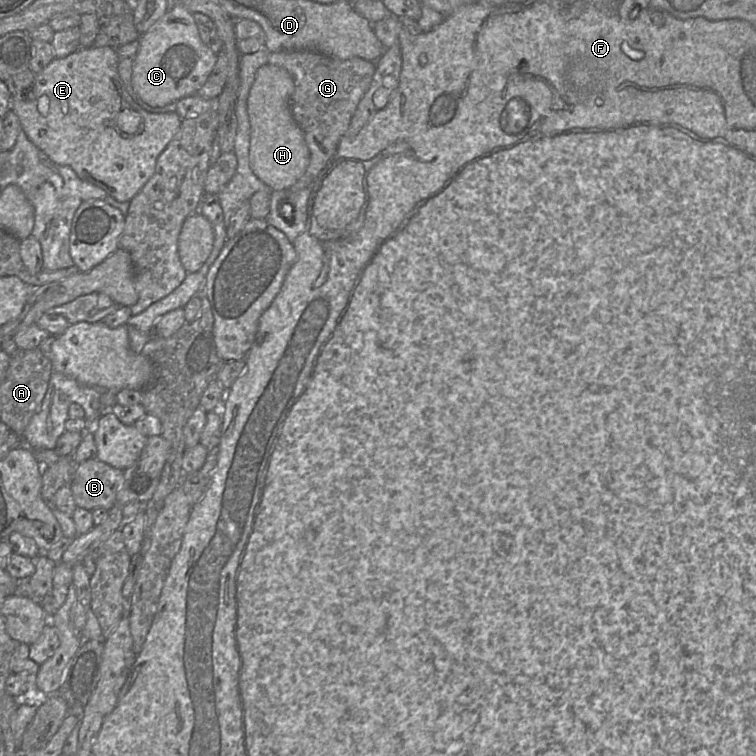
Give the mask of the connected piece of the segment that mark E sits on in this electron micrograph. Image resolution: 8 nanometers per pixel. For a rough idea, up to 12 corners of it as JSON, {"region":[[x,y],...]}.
{"region":[[80,47],[11,110],[53,162],[120,202],[182,123]]}

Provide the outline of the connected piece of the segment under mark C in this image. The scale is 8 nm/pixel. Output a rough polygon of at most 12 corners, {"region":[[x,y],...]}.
{"region":[[193,13],[138,40],[132,87],[152,107],[196,94],[217,62]]}

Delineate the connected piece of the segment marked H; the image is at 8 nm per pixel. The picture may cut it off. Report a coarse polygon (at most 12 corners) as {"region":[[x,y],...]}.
{"region":[[257,70],[247,99],[249,164],[273,191],[310,160],[288,71]]}

